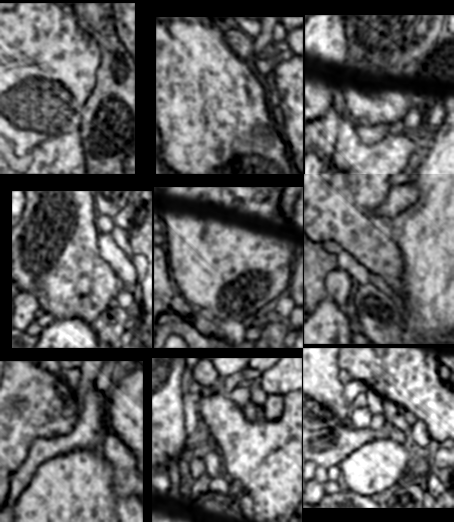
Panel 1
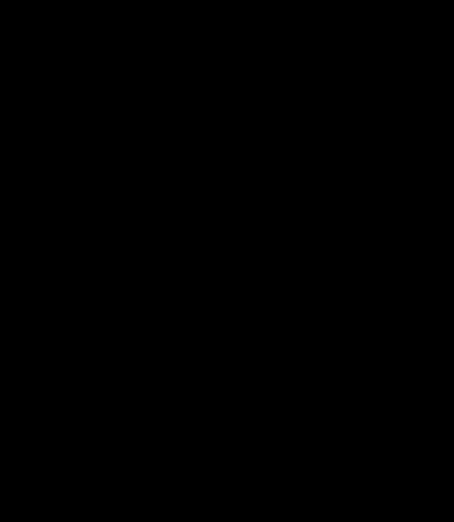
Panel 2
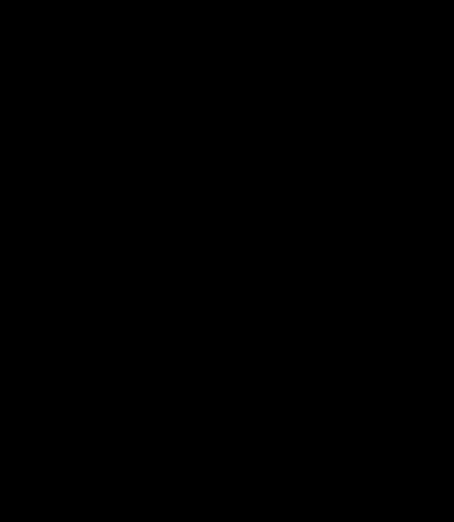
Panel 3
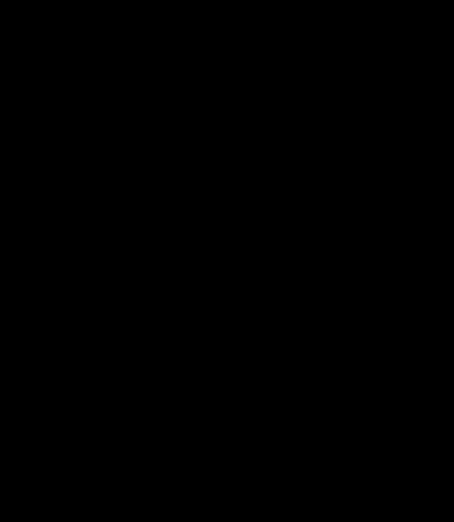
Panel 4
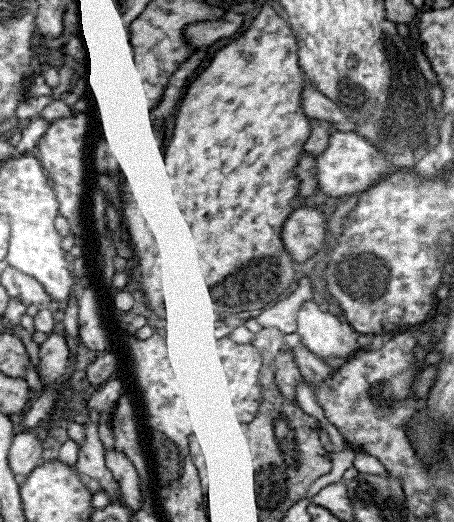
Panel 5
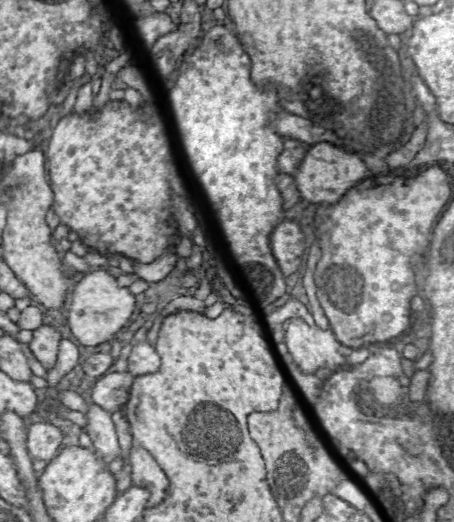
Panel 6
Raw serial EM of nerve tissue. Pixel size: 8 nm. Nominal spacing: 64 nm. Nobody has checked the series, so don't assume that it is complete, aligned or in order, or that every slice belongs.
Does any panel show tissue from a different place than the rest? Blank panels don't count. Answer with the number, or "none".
none

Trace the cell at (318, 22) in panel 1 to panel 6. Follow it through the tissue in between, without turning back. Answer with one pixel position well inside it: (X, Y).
(329, 172)

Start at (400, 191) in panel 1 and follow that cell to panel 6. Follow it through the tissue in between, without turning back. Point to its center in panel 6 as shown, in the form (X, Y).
(419, 385)

